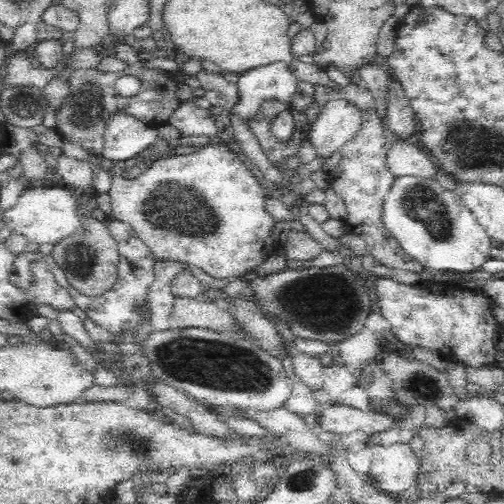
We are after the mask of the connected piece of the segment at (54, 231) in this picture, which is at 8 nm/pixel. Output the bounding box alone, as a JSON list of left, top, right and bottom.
[2,186,82,244]

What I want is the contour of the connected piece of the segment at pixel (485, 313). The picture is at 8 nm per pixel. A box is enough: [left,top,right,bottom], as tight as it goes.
[372,277,500,367]

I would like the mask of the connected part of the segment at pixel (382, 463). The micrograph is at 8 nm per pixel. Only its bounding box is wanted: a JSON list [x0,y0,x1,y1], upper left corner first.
[370,444,421,494]

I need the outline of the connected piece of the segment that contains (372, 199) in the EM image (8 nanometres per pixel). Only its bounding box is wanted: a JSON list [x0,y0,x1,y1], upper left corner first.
[331,108,423,273]

